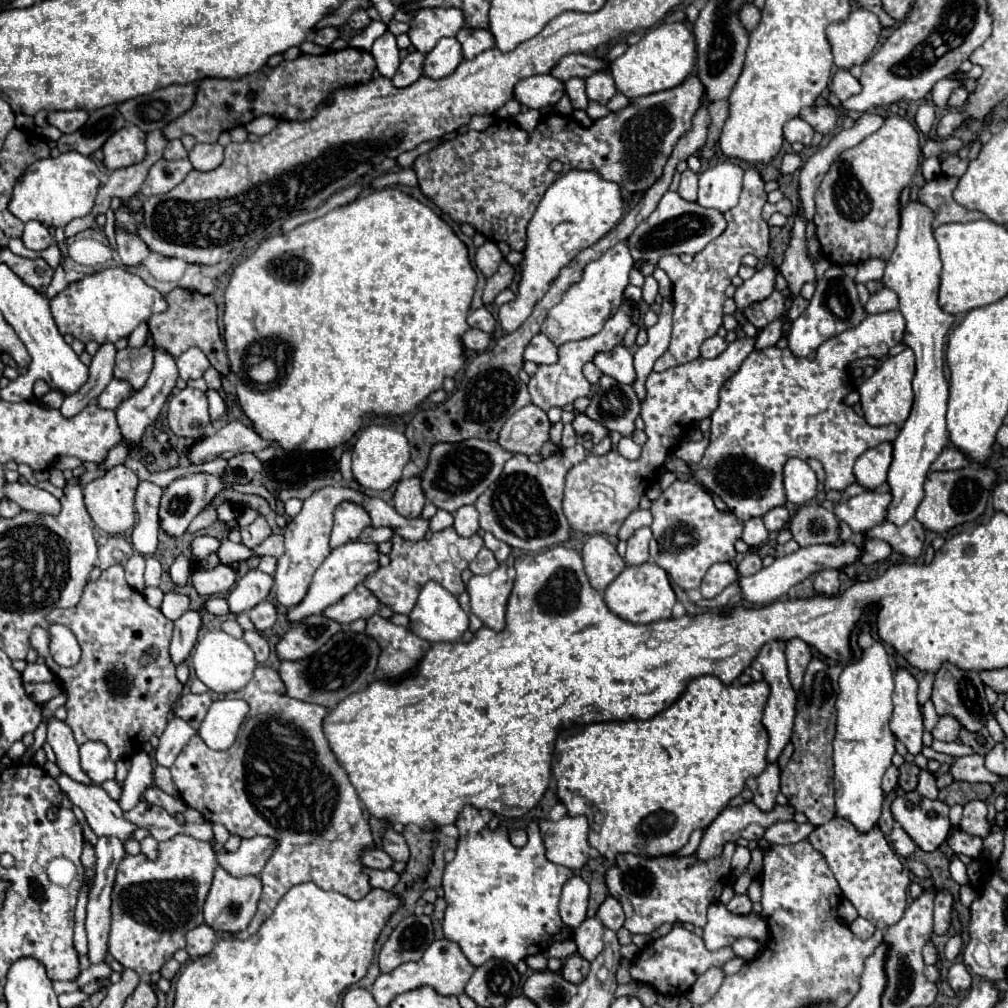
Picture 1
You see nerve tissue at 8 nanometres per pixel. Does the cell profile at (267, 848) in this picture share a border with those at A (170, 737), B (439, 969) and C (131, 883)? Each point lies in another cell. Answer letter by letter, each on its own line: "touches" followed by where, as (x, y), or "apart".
A: apart
B: apart
C: touches (216, 860)

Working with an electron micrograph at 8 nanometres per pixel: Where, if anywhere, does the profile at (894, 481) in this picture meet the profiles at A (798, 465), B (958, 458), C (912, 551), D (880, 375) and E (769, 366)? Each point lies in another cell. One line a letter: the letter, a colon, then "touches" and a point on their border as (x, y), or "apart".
A: apart
B: touches (937, 456)
C: touches (898, 525)
D: touches (911, 383)
E: touches (904, 323)

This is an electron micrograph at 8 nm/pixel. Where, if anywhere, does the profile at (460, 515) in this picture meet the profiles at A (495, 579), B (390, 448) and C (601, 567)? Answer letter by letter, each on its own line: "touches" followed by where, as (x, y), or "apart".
A: apart
B: apart
C: apart

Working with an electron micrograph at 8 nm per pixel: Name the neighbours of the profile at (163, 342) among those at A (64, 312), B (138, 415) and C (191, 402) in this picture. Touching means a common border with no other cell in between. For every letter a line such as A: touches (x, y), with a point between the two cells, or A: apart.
A: touches (162, 311)
B: touches (166, 352)
C: apart

